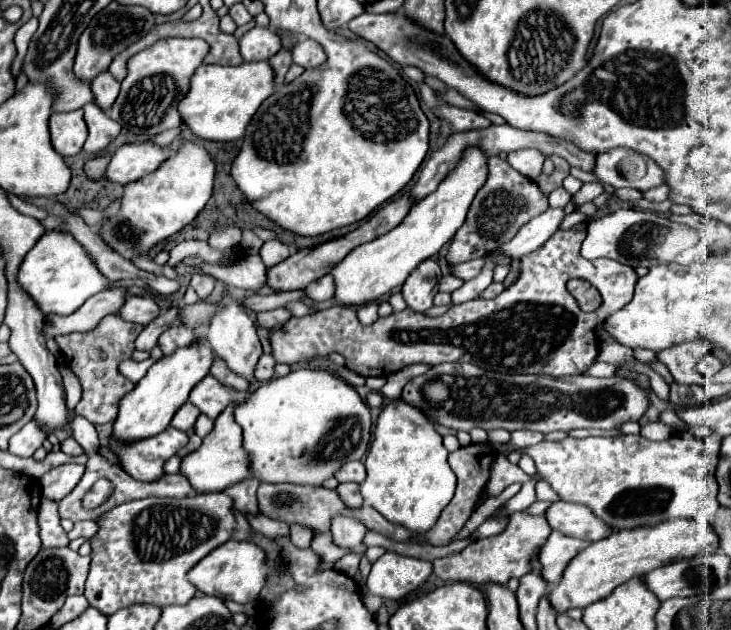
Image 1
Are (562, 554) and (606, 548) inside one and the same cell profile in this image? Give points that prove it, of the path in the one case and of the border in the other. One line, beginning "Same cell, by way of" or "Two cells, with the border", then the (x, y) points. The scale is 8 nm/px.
Two cells, with the border (549, 589), (556, 586), (571, 559), (577, 553), (586, 549), (590, 542)

